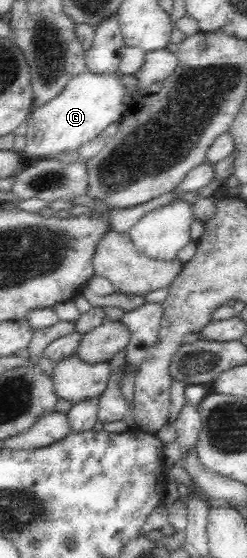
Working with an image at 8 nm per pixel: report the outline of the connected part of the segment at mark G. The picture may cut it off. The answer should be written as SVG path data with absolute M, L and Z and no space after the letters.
M90 70L75 75L62 90L62 93L43 107L34 109L30 122L22 130L27 136L27 144L21 152L23 159L62 157L69 150L77 150L111 123L122 120L126 86L122 82L121 71L97 74Z

